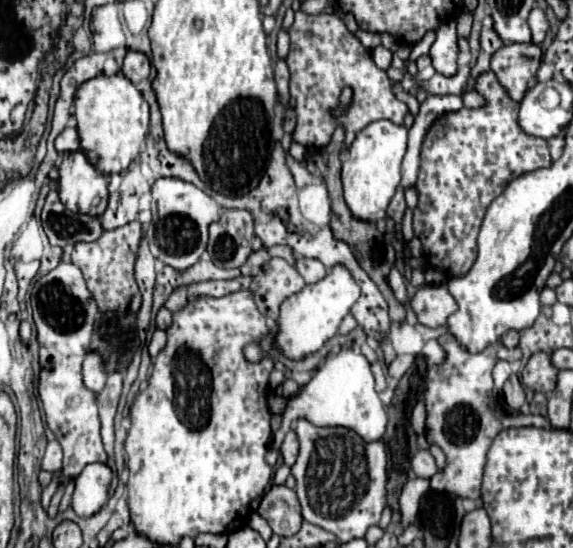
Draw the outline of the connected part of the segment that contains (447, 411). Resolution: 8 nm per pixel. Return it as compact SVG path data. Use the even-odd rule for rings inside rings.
M444 334L438 338L440 346L446 350L446 362L442 366L432 366L426 378L426 440L436 444L446 454L446 468L440 474L430 478L430 490L450 492L460 498L476 500L480 496L480 484L486 464L486 452L496 438L496 434L504 428L520 428L520 426L536 426L550 428L548 418L534 414L510 416L500 404L496 404L496 394L492 392L492 368L498 360L518 360L520 350L508 350L500 342L490 344L486 350L472 354L460 346L460 342L452 334Z

